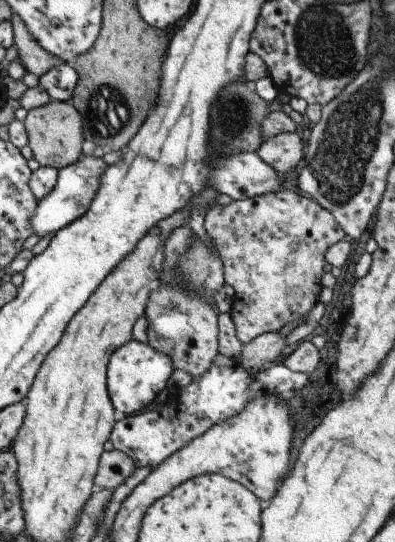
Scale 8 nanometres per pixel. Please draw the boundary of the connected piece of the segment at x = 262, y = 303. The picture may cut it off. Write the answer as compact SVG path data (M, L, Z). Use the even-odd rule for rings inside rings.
M283 189L277 193L232 200L228 205L213 204L207 207L203 228L221 257L224 283L233 288L229 315L235 337L242 345L258 335L278 332L288 323L295 325L296 322L295 327L308 324L307 313L319 302L324 253L331 244L346 238L335 218L322 205L295 191Z

